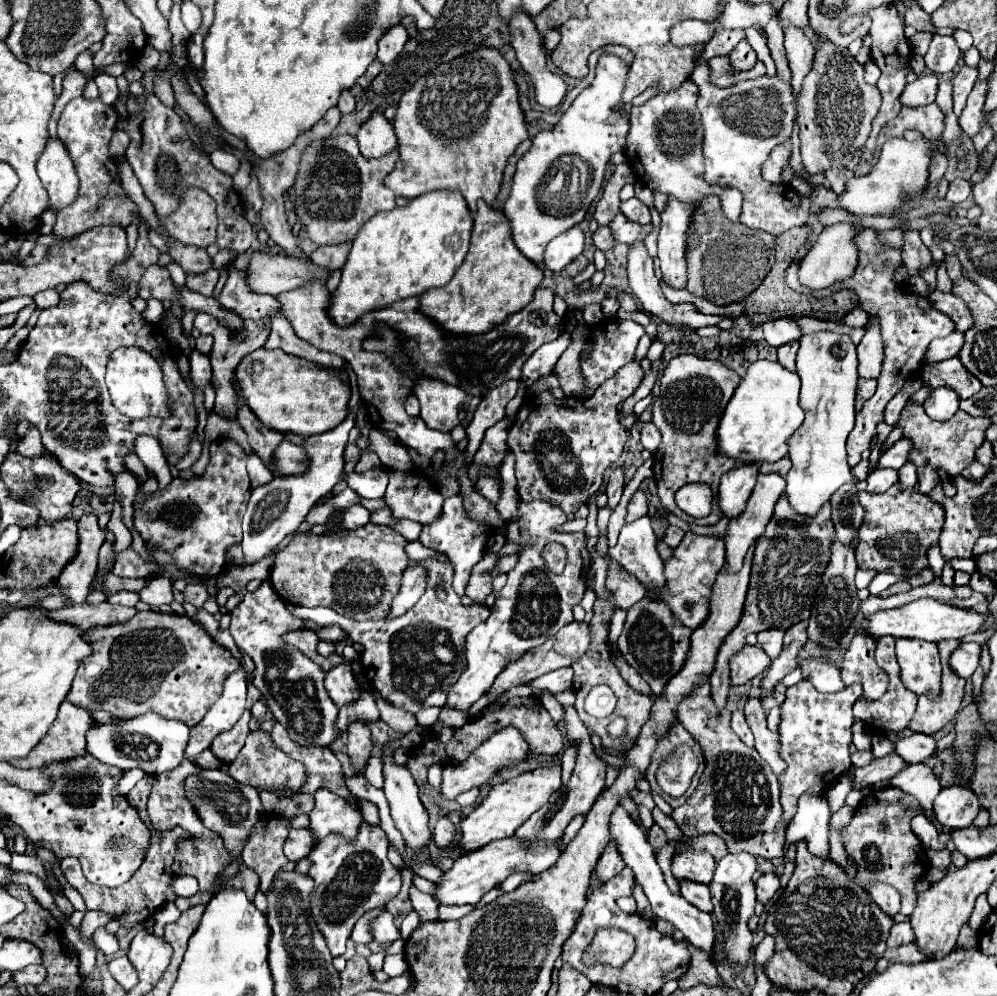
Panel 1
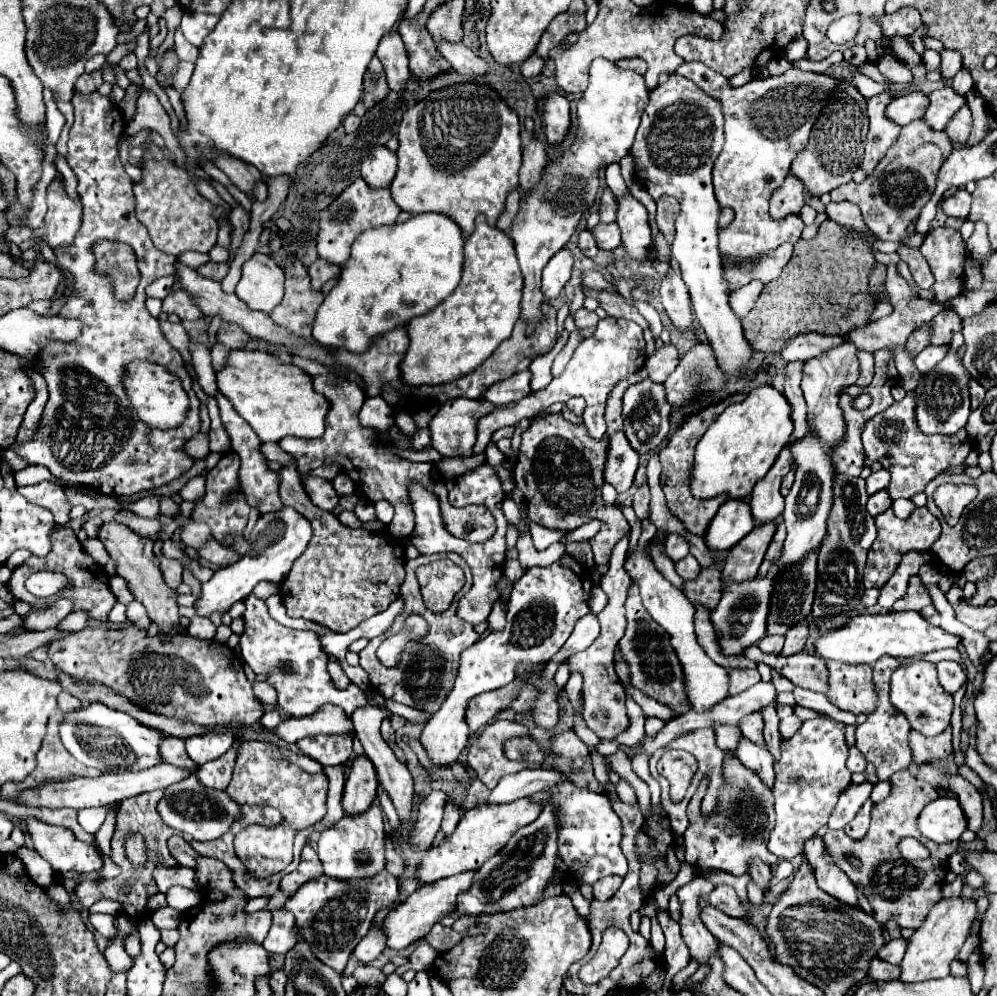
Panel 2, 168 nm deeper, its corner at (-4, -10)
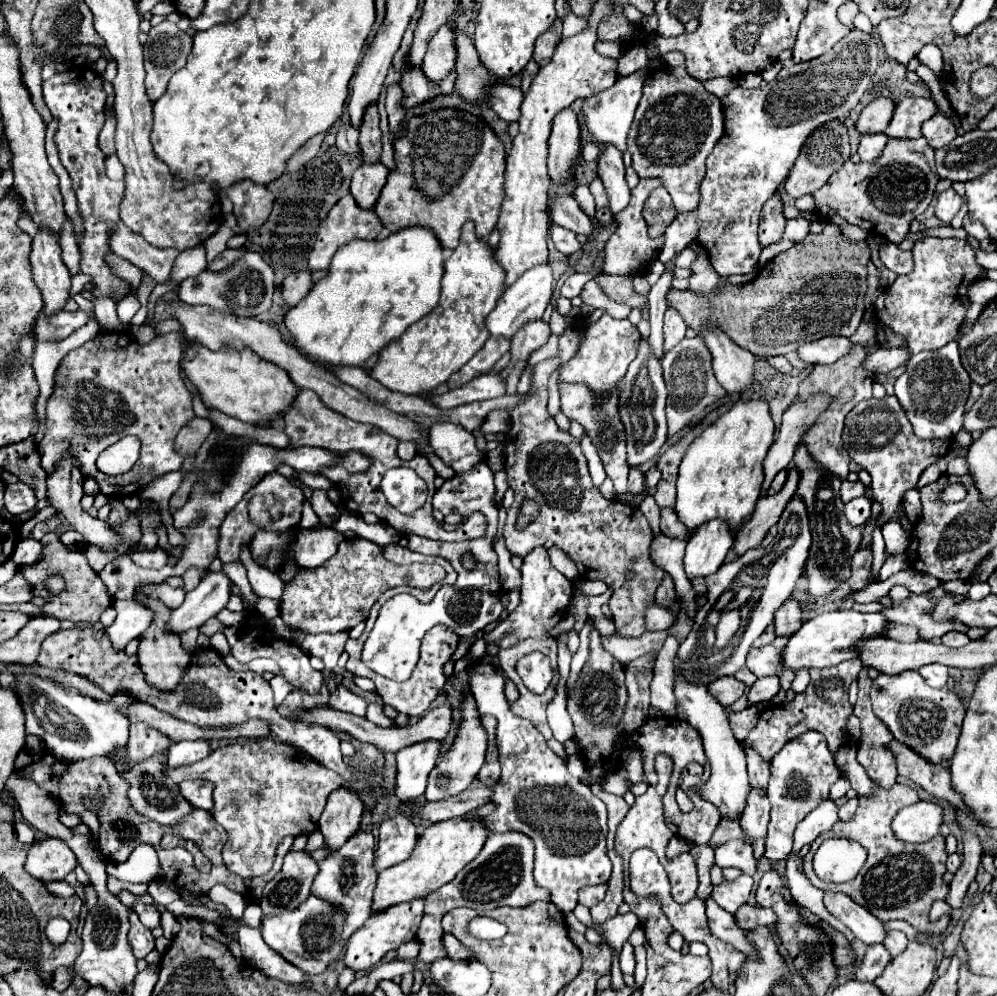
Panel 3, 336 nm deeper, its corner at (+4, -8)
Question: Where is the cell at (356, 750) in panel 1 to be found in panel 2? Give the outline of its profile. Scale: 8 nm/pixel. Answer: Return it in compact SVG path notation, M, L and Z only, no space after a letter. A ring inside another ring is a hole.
M364 756L356 758L350 776L344 784L344 796L342 796L344 814L356 816L368 810L376 798L376 788L378 788L378 778L374 766Z

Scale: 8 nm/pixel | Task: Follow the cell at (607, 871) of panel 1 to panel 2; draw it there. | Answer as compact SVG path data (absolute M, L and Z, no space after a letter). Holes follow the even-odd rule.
M608 876L608 878L600 878L600 882L596 882L592 886L594 890L594 898L596 900L610 900L614 896L614 892L620 888L620 882L622 882L622 876Z

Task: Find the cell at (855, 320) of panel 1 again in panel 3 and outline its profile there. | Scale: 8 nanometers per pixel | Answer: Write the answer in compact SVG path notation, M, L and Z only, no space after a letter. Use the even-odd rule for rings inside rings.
M920 238L912 254L914 270L898 276L896 282L878 296L874 308L880 324L908 336L908 348L916 354L922 350L938 350L956 340L958 326L970 306L968 286L980 278L980 266L970 244L958 238Z

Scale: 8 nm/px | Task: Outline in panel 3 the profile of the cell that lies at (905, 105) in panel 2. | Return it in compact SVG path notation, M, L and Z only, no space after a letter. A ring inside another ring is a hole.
M874 98L856 120L856 130L860 134L884 132L884 128L888 126L888 120L892 120L894 108L896 108L896 102L892 98Z

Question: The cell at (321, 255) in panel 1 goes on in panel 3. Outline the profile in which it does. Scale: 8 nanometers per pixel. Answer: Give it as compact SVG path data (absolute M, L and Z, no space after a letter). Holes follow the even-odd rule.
M296 270L290 276L286 276L282 282L282 300L292 308L300 300L304 300L304 296L310 292L310 288L312 288L312 272Z

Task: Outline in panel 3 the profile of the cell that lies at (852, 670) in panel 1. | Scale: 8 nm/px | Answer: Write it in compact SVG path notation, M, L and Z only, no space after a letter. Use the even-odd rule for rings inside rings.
M854 658L844 664L838 664L834 668L810 668L810 684L804 694L796 694L796 698L782 706L766 706L758 718L758 724L748 734L744 744L754 746L764 758L772 758L788 740L804 734L806 730L818 730L826 736L828 746L832 752L836 752L842 744L848 742L848 738L838 738L844 734L844 720L852 714L852 706L848 702L848 688L854 680L858 680L858 672L862 670L862 660Z

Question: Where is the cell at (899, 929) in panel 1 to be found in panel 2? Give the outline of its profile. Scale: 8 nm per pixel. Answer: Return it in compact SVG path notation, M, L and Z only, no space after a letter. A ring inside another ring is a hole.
M890 940L884 944L884 948L878 952L878 956L890 964L900 964L904 958L904 950L908 946L908 940Z

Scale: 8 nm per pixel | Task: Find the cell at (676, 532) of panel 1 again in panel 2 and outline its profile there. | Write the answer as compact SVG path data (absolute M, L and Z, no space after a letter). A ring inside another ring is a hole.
M668 534L666 554L668 554L674 562L682 560L688 552L690 552L690 544L688 544L688 540L686 540L684 536L680 536L680 534Z

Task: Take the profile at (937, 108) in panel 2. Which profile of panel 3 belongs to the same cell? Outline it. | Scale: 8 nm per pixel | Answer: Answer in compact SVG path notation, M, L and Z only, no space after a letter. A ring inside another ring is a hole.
M904 96L896 102L894 118L886 128L890 138L918 138L922 122L938 112L938 106L930 98Z

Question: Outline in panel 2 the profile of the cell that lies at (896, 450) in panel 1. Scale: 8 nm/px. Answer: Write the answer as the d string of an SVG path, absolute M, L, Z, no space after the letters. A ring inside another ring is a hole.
M886 470L874 472L874 474L870 474L870 476L866 478L866 492L872 496L872 494L884 490L884 488L888 486L888 482L890 482L890 474L888 474Z

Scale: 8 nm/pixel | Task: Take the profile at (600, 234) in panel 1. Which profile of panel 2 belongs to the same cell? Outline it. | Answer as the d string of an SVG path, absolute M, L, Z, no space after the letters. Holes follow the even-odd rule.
M582 230L582 232L578 234L578 248L580 248L580 252L582 252L584 256L588 256L588 258L594 258L594 256L598 254L598 246L596 246L594 236L590 234L590 230Z

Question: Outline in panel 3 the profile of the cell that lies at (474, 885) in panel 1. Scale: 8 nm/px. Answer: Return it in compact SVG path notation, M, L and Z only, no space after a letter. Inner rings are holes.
M424 898L420 900L412 900L410 904L396 904L392 908L386 908L384 912L374 912L362 928L358 928L348 944L346 944L346 954L344 954L344 964L356 972L368 972L370 968L374 968L378 964L378 960L390 952L400 948L402 944L410 942L416 938L416 930L420 926L420 920L424 916Z

